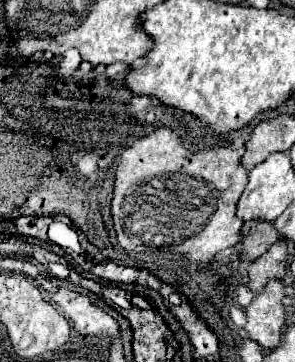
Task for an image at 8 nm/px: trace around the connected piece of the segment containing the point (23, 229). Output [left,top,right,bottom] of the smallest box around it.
[18,215,73,241]

